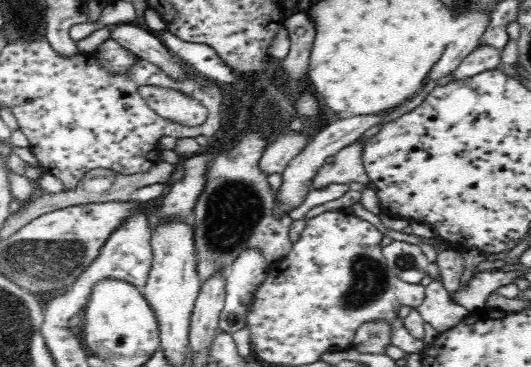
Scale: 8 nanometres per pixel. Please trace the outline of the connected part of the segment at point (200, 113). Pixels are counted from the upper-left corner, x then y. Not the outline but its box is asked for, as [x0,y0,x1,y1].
[140,85,209,126]

